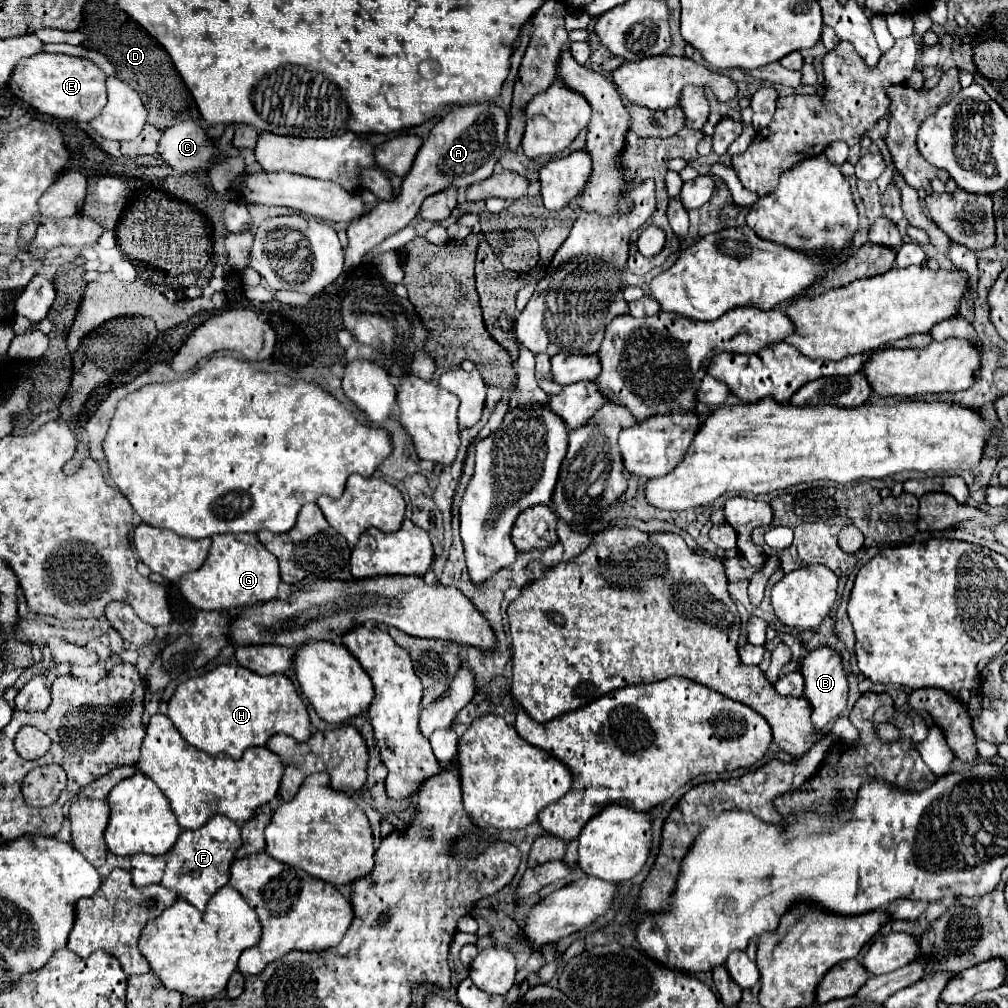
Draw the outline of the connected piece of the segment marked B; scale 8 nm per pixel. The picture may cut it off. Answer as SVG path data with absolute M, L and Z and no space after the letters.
M828 644L808 652L802 662L802 676L804 676L804 698L812 704L814 710L812 724L816 730L822 730L830 722L830 718L840 716L848 704L848 678L844 672L840 652L830 648Z

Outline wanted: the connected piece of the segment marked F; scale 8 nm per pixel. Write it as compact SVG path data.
M216 814L198 830L184 830L172 850L168 854L152 856L152 854L132 854L132 884L136 888L148 884L168 886L178 892L182 900L188 900L198 910L204 910L208 900L216 890L220 890L230 880L230 864L234 860L236 850L240 848L240 828L236 822Z

